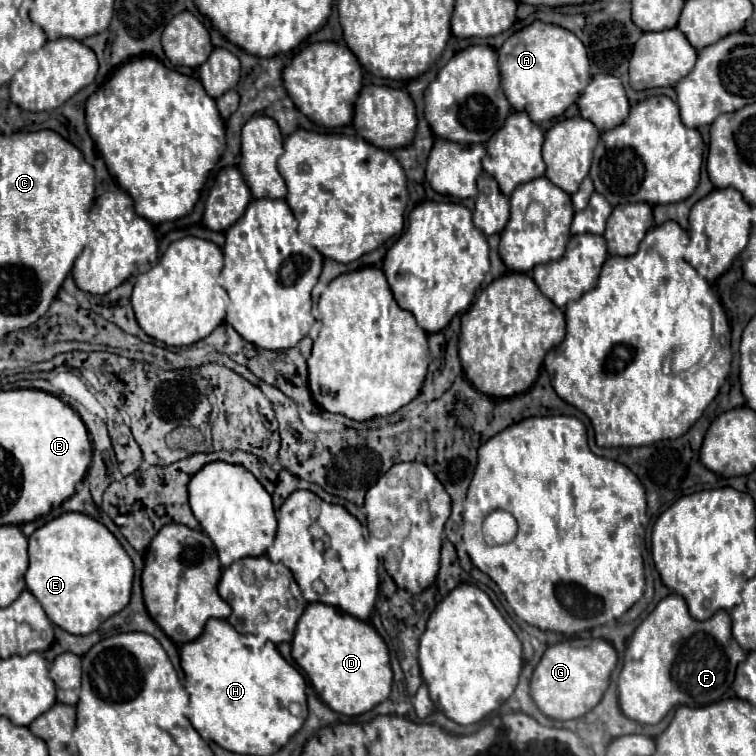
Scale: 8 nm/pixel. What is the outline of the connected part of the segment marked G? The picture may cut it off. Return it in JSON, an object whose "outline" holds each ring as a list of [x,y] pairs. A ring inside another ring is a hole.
{"outline":[[[571,638],[549,646],[531,676],[531,698],[537,708],[557,720],[571,720],[585,716],[599,704],[609,686],[611,672],[617,666],[617,652],[607,640]]]}

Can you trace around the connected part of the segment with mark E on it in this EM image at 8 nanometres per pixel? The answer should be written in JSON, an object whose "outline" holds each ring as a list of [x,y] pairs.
{"outline":[[[65,512],[29,536],[27,590],[41,602],[49,620],[71,634],[89,634],[123,610],[131,598],[133,562],[117,538],[81,512]]]}

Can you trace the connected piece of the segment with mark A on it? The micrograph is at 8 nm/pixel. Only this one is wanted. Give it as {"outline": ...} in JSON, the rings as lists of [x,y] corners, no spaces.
{"outline":[[[535,20],[505,40],[497,50],[501,86],[515,110],[527,110],[539,124],[561,116],[589,84],[589,58],[583,42],[567,28]]]}

